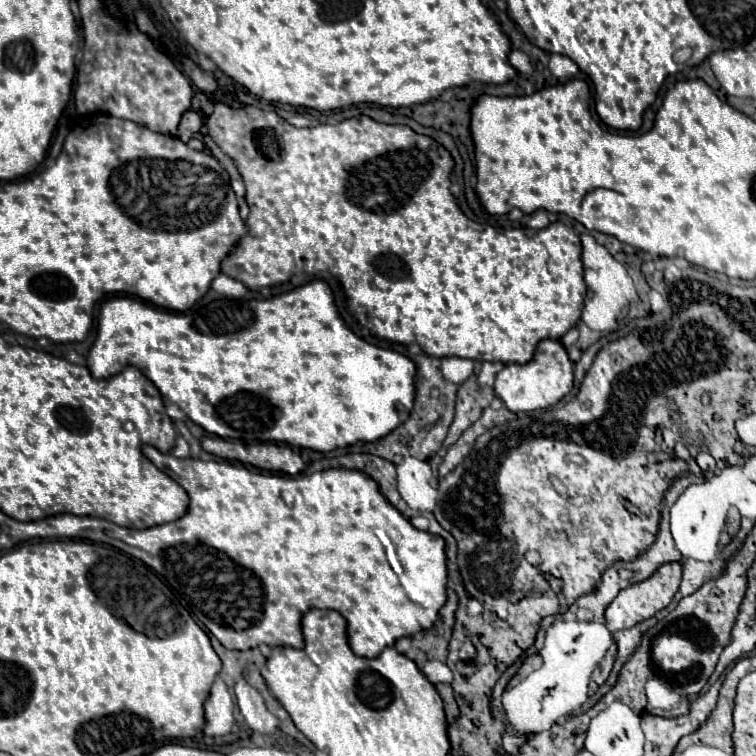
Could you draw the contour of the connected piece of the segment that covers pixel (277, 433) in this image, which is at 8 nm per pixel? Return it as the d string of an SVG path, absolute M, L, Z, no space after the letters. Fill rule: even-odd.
M313 280L305 286L299 286L291 292L287 292L287 294L281 294L281 296L275 296L275 298L269 298L269 300L231 300L231 298L227 300L227 298L219 298L219 300L213 300L213 302L205 304L203 308L189 310L185 314L159 310L159 308L153 308L153 306L145 304L143 300L135 300L135 298L111 298L101 306L99 334L97 334L97 340L95 340L89 356L87 356L87 368L91 370L91 374L95 378L115 376L127 364L139 368L159 388L159 392L167 400L175 402L195 424L203 426L209 434L217 434L221 438L241 440L241 442L285 442L285 444L291 444L291 446L301 446L301 448L309 448L309 450L317 450L317 452L331 452L335 448L345 448L345 446L351 446L355 442L381 440L381 436L385 436L385 432L393 432L393 428L397 428L397 424L403 424L409 418L409 412L413 408L415 364L407 356L403 356L395 350L385 350L385 348L379 348L379 346L373 346L373 344L361 340L359 336L355 336L347 328L351 325L345 324L343 318L339 316L337 306L335 306L335 298L333 298L333 290L323 280ZM397 404L403 406L401 416L397 412Z

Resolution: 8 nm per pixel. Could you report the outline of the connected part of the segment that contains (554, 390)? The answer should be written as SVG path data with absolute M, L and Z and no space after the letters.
M541 340L537 344L533 360L527 364L505 364L505 368L497 374L493 386L495 396L501 398L511 412L545 410L557 404L563 396L567 396L571 388L573 388L573 364L567 358L567 352L559 340Z

